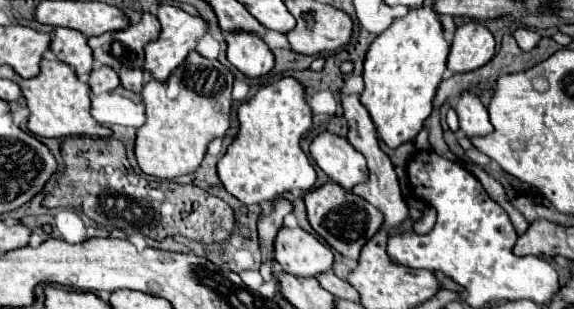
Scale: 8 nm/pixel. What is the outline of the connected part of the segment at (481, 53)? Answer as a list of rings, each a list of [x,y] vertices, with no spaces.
[[[470,22],[456,28],[448,68],[452,72],[472,72],[492,60],[496,40],[482,22]]]

